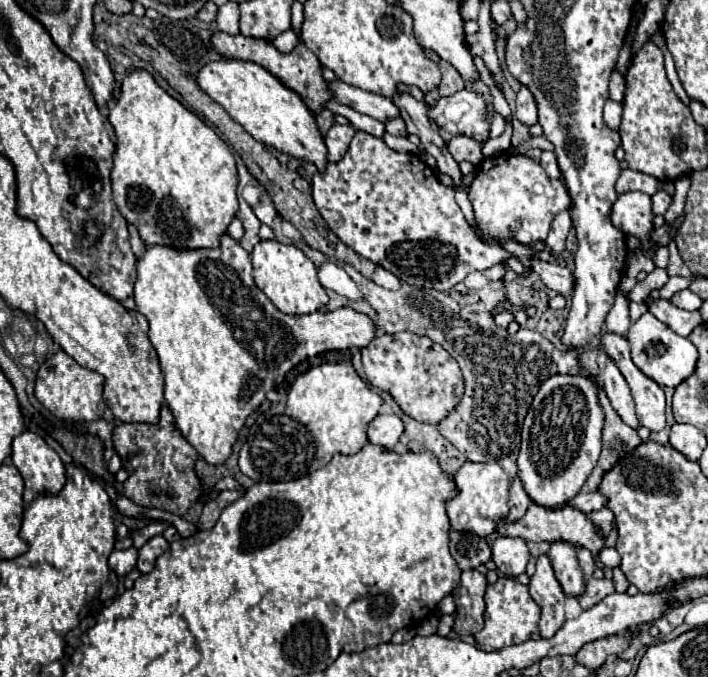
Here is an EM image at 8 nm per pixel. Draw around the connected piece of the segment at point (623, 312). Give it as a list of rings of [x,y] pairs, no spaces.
[[[620,292],[616,294],[616,302],[610,308],[608,316],[606,316],[606,330],[620,334],[622,338],[628,336],[628,328],[630,328],[630,318],[628,318],[628,298],[624,298]]]

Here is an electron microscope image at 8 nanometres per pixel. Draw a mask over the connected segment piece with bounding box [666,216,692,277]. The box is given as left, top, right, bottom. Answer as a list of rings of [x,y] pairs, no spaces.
[[[682,216],[672,224],[670,231],[670,243],[667,246],[669,250],[669,264],[666,271],[670,277],[672,276],[683,276],[689,277],[692,275],[689,268],[684,264],[675,242],[676,228],[682,224]]]

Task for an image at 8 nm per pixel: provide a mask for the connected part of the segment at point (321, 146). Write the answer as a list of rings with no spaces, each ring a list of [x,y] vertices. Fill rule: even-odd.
[[[216,60],[216,62],[208,62],[204,64],[198,74],[196,74],[196,82],[198,86],[214,100],[218,102],[230,116],[232,120],[236,120],[252,138],[256,138],[262,144],[268,144],[280,152],[292,154],[296,158],[308,158],[308,162],[314,162],[316,168],[320,172],[324,172],[326,168],[326,144],[318,132],[318,126],[314,122],[314,114],[304,106],[302,98],[286,88],[276,76],[272,76],[268,70],[264,70],[262,66],[248,62],[248,60]]]

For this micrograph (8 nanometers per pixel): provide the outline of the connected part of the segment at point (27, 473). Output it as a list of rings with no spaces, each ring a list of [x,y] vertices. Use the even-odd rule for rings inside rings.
[[[26,430],[12,442],[12,464],[24,478],[24,502],[30,504],[38,494],[58,494],[66,484],[66,468],[46,440]]]

